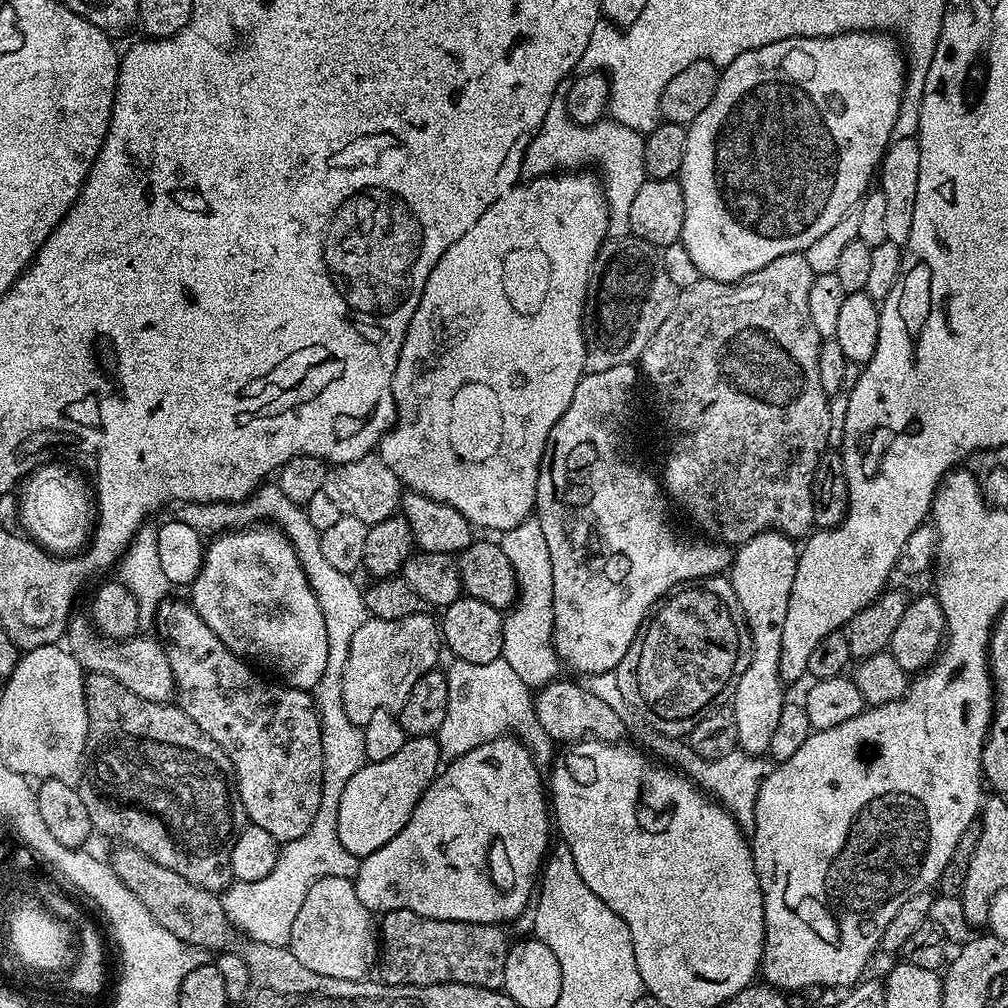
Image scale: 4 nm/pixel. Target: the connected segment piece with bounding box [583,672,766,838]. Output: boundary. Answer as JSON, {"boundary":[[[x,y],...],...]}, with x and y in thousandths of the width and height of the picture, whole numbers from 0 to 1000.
{"boundary":[[[598,667],[592,671],[582,672],[578,676],[578,680],[581,685],[585,685],[585,688],[589,688],[596,696],[601,696],[601,700],[605,700],[605,704],[609,704],[609,708],[613,708],[616,716],[625,723],[626,729],[628,726],[636,734],[634,737],[644,747],[649,746],[647,748],[650,751],[666,758],[678,769],[682,770],[688,778],[693,780],[699,787],[705,788],[713,797],[717,798],[719,804],[728,812],[728,815],[733,819],[734,824],[739,829],[745,831],[748,827],[748,819],[750,818],[751,788],[755,776],[760,769],[760,762],[757,762],[755,758],[757,755],[753,751],[740,749],[740,747],[733,744],[719,748],[716,752],[708,752],[707,754],[693,751],[686,743],[682,733],[659,730],[640,716],[638,710],[627,699],[621,696],[621,692],[617,692],[617,685],[613,685],[613,673],[610,667]]]}

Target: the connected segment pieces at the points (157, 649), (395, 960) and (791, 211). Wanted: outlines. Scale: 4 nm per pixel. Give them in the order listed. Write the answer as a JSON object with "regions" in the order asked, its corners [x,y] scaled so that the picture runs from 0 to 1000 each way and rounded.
{"regions":[[[[72,610],[65,624],[65,642],[73,649],[76,657],[83,662],[84,668],[105,669],[113,672],[129,688],[145,692],[145,696],[168,697],[175,690],[175,674],[169,665],[169,657],[163,648],[158,634],[106,635],[95,626],[86,610]]],[[[391,903],[390,905],[380,906],[379,912],[375,917],[375,965],[376,971],[382,976],[465,976],[471,980],[491,980],[499,981],[500,963],[502,962],[502,946],[506,939],[506,933],[500,930],[500,921],[490,917],[463,917],[453,913],[432,913],[423,911],[419,907],[413,907],[411,903]]],[[[868,31],[780,38],[776,42],[752,46],[752,50],[740,50],[740,54],[732,54],[728,62],[717,64],[714,80],[708,89],[708,97],[704,97],[700,109],[696,109],[696,113],[692,113],[692,117],[688,117],[688,121],[682,124],[681,153],[677,157],[673,172],[679,197],[679,219],[674,241],[681,244],[695,275],[727,282],[740,272],[748,272],[748,268],[756,268],[756,264],[768,260],[768,256],[776,256],[776,252],[802,248],[808,240],[817,237],[819,228],[835,220],[835,216],[842,213],[857,197],[863,187],[861,182],[864,179],[866,182],[873,160],[877,158],[881,144],[887,138],[885,130],[897,96],[898,74],[899,56],[891,47],[890,41]]]]}

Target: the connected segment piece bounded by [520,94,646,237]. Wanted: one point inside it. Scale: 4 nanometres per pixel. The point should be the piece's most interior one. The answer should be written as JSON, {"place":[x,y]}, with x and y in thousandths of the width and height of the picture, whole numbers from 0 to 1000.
{"place":[556,143]}

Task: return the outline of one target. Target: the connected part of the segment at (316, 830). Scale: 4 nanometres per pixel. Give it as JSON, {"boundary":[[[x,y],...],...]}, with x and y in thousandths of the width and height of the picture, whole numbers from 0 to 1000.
{"boundary":[[[277,479],[259,480],[245,496],[220,500],[179,500],[175,506],[174,515],[185,518],[185,522],[192,522],[192,526],[203,534],[213,534],[223,526],[250,522],[255,518],[269,518],[292,544],[292,550],[312,585],[312,593],[315,593],[319,617],[323,617],[323,665],[319,665],[319,673],[315,673],[315,681],[312,684],[319,728],[319,791],[315,807],[300,831],[285,833],[277,840],[276,854],[268,867],[256,875],[231,874],[219,888],[219,897],[226,913],[235,924],[244,925],[242,927],[247,932],[264,938],[286,939],[292,913],[300,901],[307,879],[319,870],[350,874],[357,862],[358,852],[347,847],[335,831],[334,815],[339,784],[364,755],[360,721],[347,716],[339,701],[339,665],[343,665],[343,649],[347,649],[347,633],[351,633],[351,625],[367,613],[365,602],[358,580],[353,580],[346,568],[327,562],[326,556],[319,550],[318,528],[312,526],[305,507],[299,501],[288,498],[288,494],[280,490]]]}

